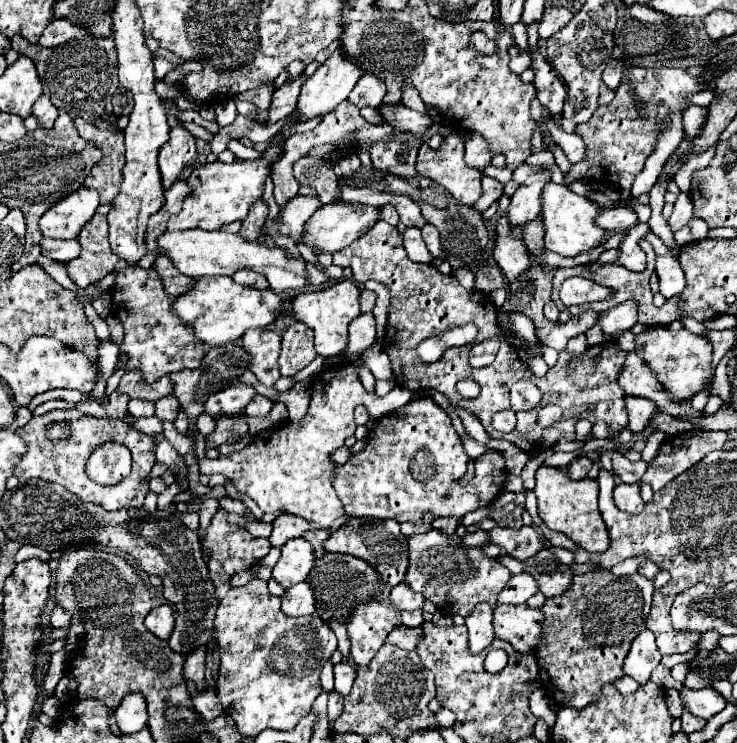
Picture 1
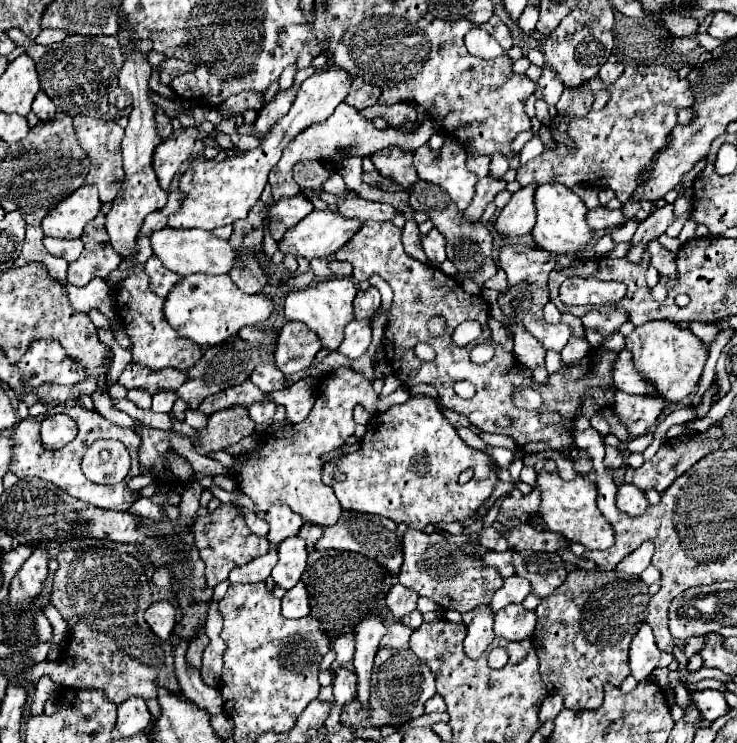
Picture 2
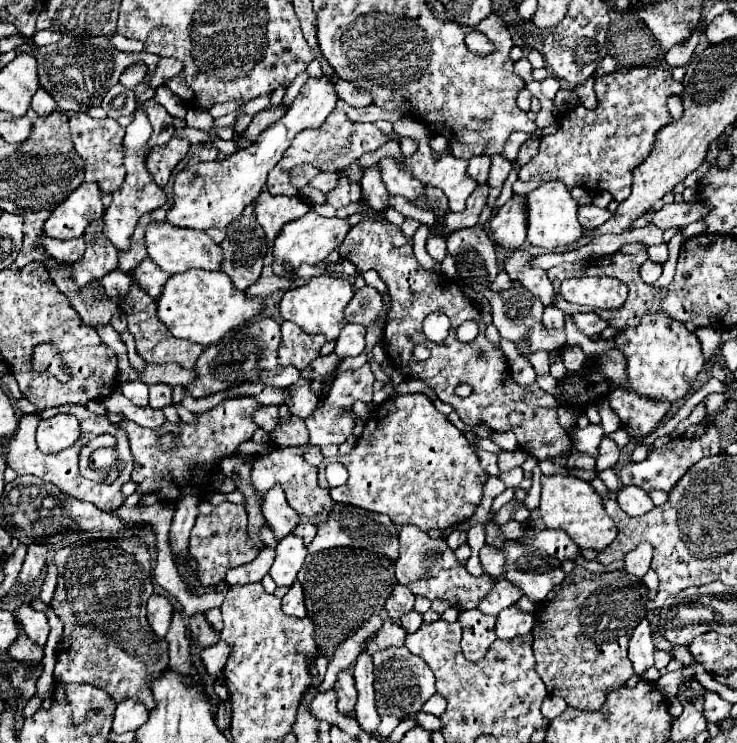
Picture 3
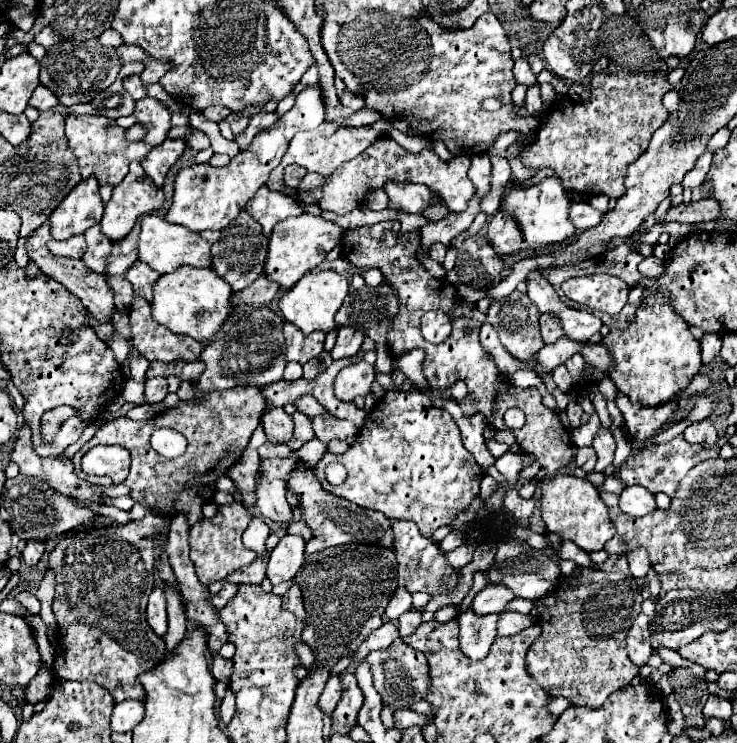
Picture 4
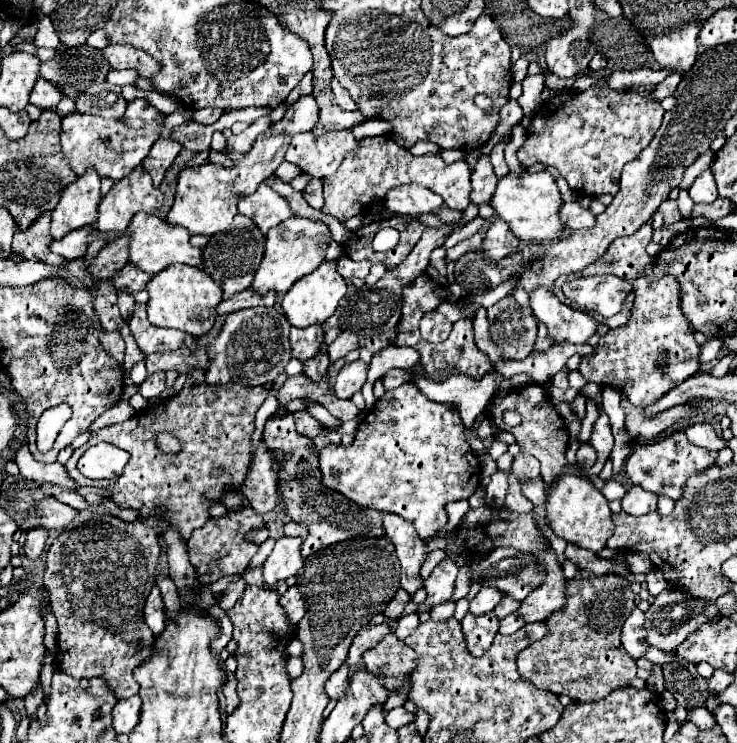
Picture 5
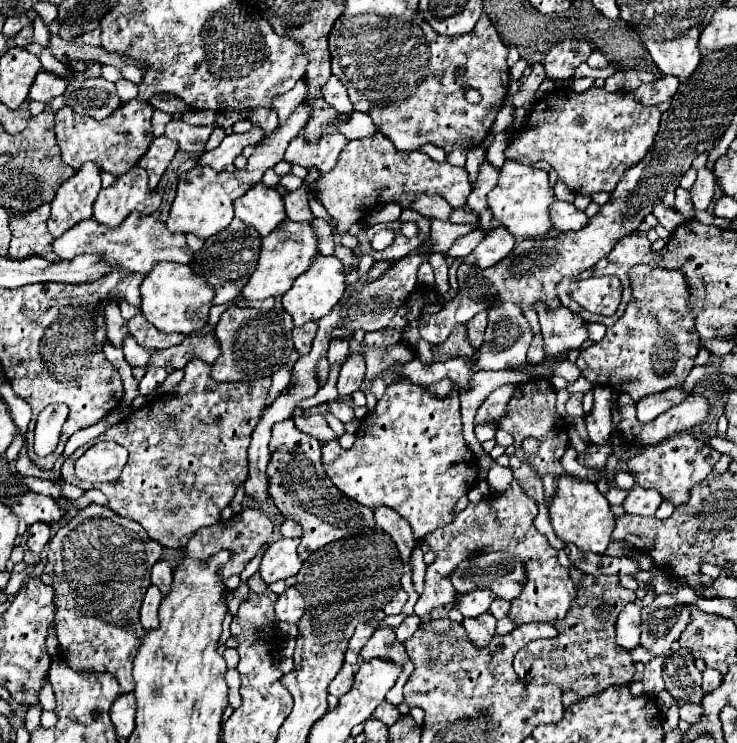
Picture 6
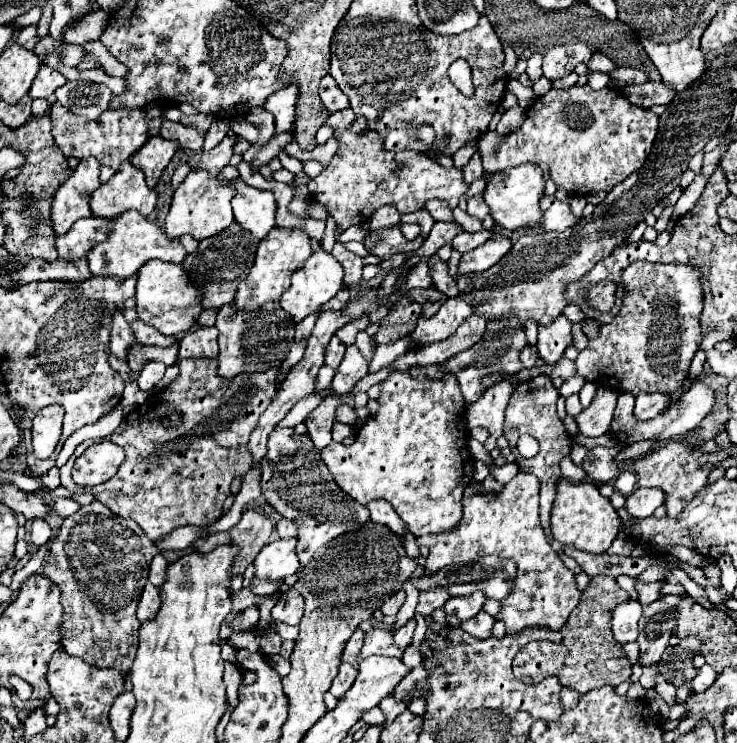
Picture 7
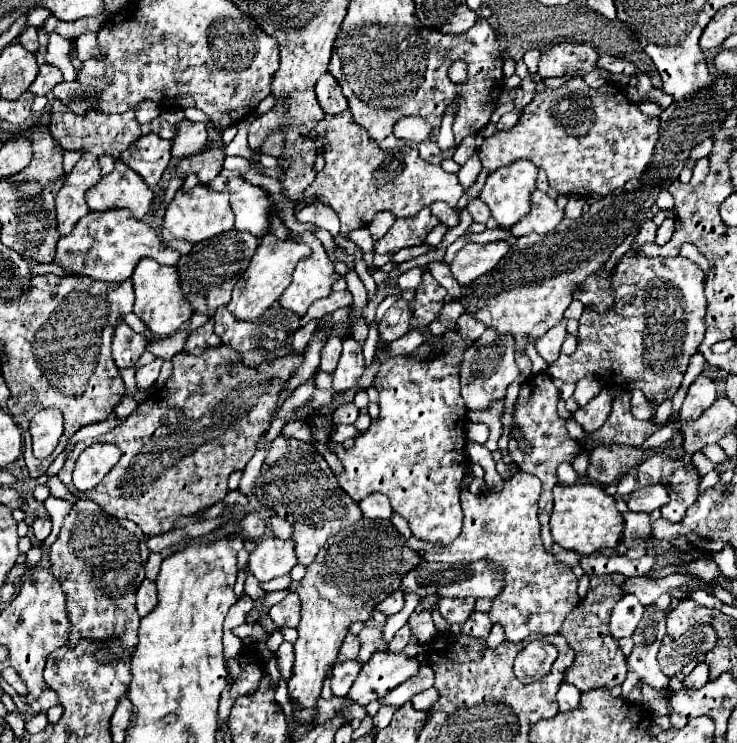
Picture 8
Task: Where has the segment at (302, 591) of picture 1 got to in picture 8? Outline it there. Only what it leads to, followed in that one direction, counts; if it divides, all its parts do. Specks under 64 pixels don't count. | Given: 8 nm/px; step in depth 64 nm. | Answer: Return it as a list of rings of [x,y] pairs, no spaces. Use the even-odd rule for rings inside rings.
[[[290,592],[280,604],[270,608],[270,618],[276,626],[290,626],[290,628],[298,628],[298,620],[300,620],[300,598]]]

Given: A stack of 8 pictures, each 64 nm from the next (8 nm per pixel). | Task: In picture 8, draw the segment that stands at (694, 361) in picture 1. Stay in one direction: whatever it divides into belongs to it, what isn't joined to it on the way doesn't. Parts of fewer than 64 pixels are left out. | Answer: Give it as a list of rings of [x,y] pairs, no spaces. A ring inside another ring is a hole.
[[[646,220],[638,236],[634,238],[632,248],[620,258],[612,274],[612,290],[614,290],[614,306],[598,314],[584,308],[584,318],[578,328],[578,348],[574,354],[560,354],[556,362],[548,366],[548,374],[552,378],[560,378],[562,382],[578,382],[582,376],[596,376],[606,386],[620,386],[622,390],[642,390],[644,396],[654,404],[654,410],[665,401],[671,400],[682,384],[682,376],[690,358],[698,352],[698,346],[704,340],[706,332],[706,296],[704,296],[704,272],[686,258],[648,258],[636,252],[640,244],[654,242],[656,224]]]

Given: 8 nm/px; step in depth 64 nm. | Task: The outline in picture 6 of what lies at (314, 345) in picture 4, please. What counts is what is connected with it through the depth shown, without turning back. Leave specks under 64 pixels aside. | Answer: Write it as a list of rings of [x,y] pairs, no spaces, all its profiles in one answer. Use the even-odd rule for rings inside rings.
[[[312,320],[306,322],[300,328],[294,328],[294,332],[292,332],[294,348],[300,354],[308,354],[310,352],[310,346],[312,346],[312,340],[314,340],[314,334],[316,334],[316,322],[312,322]]]

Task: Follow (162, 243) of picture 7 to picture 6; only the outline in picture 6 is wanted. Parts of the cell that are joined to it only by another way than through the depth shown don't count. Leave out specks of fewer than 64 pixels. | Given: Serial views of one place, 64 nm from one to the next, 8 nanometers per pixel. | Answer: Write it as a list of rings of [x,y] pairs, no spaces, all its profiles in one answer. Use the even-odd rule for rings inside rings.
[[[130,212],[128,218],[124,218],[124,222],[116,228],[104,226],[92,218],[82,220],[72,230],[56,238],[52,250],[62,260],[72,260],[78,254],[98,254],[110,268],[140,272],[140,274],[148,272],[148,268],[152,268],[152,264],[156,262],[180,262],[180,264],[192,262],[192,250],[188,250],[182,232],[180,234],[168,232],[164,222],[156,220],[154,216],[144,216],[140,212]]]

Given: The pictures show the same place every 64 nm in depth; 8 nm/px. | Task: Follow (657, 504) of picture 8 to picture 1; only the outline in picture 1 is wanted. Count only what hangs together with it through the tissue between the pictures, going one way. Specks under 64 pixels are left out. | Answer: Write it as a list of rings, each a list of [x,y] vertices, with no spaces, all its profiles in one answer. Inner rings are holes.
[[[618,484],[614,488],[614,502],[620,510],[628,514],[640,514],[644,508],[644,500],[640,496],[638,484]]]

